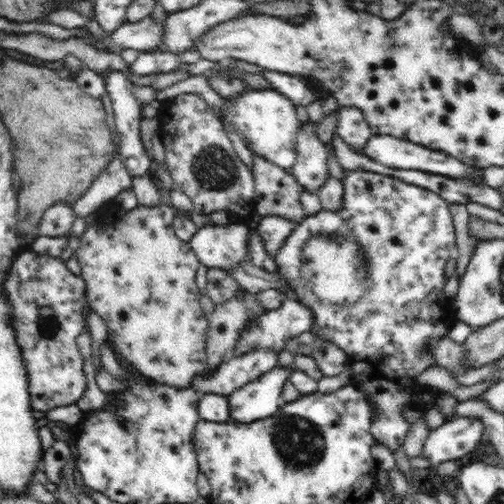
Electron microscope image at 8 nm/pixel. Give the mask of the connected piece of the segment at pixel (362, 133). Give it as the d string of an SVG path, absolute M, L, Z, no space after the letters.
M342 106L338 109L337 134L357 153L362 152L366 142L373 136L364 113L360 108Z

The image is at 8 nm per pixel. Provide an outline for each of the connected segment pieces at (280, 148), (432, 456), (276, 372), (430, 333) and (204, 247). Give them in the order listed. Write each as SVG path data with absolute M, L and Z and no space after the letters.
M244 90L242 94L234 96L234 98L224 98L224 119L220 119L223 122L227 120L236 130L241 130L244 133L244 141L247 148L250 148L252 153L260 155L260 157L270 161L290 171L297 158L297 138L298 127L301 123L298 117L296 117L296 105L286 95L272 90Z
M456 417L446 420L441 426L429 432L422 456L431 460L430 468L438 470L441 462L456 459L471 459L476 445L484 441L486 427L480 419Z
M276 366L228 396L230 421L250 424L273 416L282 406L282 387L294 370Z
M366 169L347 170L346 176L341 179L343 184L343 205L337 211L328 211L321 209L318 213L307 214L293 230L293 233L288 236L284 244L276 251L275 263L277 271L274 275L285 284L285 288L293 294L293 298L311 312L315 316L314 326L312 326L313 334L320 335L325 340L332 340L342 351L346 352L346 365L352 369L353 382L352 385L362 390L370 409L372 409L370 432L376 441L383 443L394 453L404 444L405 438L410 428L402 412L405 407L417 407L422 410L421 395L427 392L428 386L416 383L415 380L422 372L429 370L431 367L436 367L433 354L429 350L429 346L433 341L442 339L447 336L452 329L452 326L458 322L456 318L456 309L452 305L453 299L448 299L444 295L444 285L446 283L446 274L444 266L448 259L454 255L455 236L454 224L452 223L452 214L450 213L449 203L446 202L440 195L428 190L424 187L408 184L399 178L378 174L377 172L368 171Z
M245 222L229 223L228 225L204 224L189 240L191 249L208 269L218 268L229 273L239 262L248 258L247 238L250 228Z

